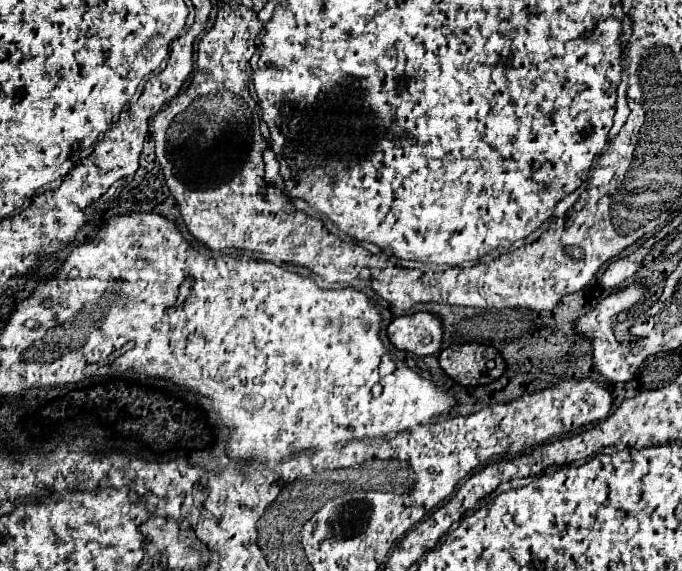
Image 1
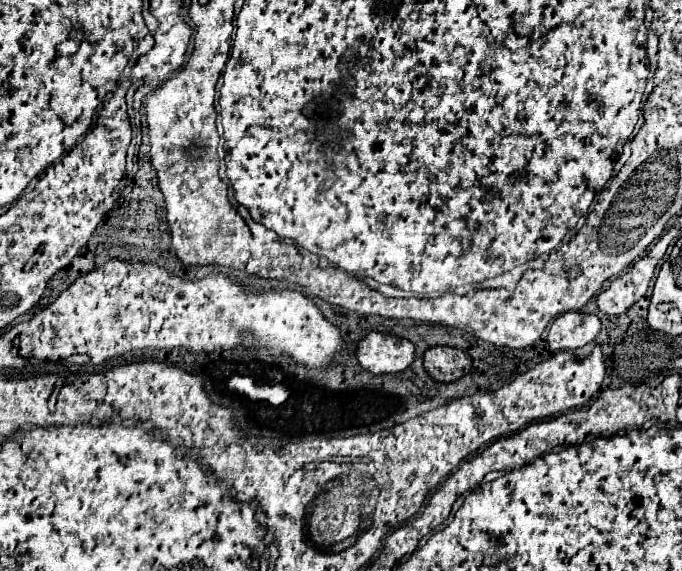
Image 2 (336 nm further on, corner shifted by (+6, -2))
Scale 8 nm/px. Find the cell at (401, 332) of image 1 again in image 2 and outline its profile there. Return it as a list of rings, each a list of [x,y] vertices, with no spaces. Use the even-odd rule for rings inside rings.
[[[371,332],[357,348],[357,360],[371,374],[403,372],[413,362],[415,346],[399,336]]]

